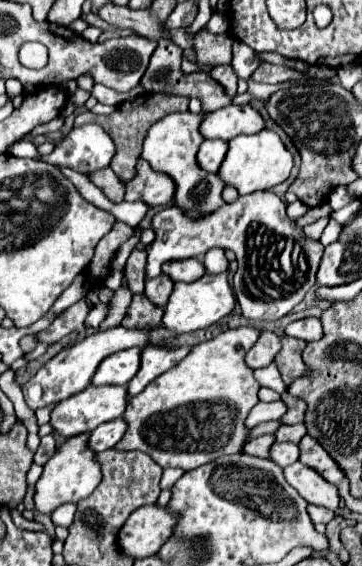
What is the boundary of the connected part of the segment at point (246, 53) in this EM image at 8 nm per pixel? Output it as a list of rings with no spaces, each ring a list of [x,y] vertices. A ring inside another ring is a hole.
[[[237,40],[232,45],[232,56],[233,68],[235,68],[237,76],[244,80],[251,78],[252,73],[259,67],[261,62],[289,66],[289,68],[299,72],[307,70],[306,63],[301,60],[286,58],[277,53],[256,54],[249,46]]]

